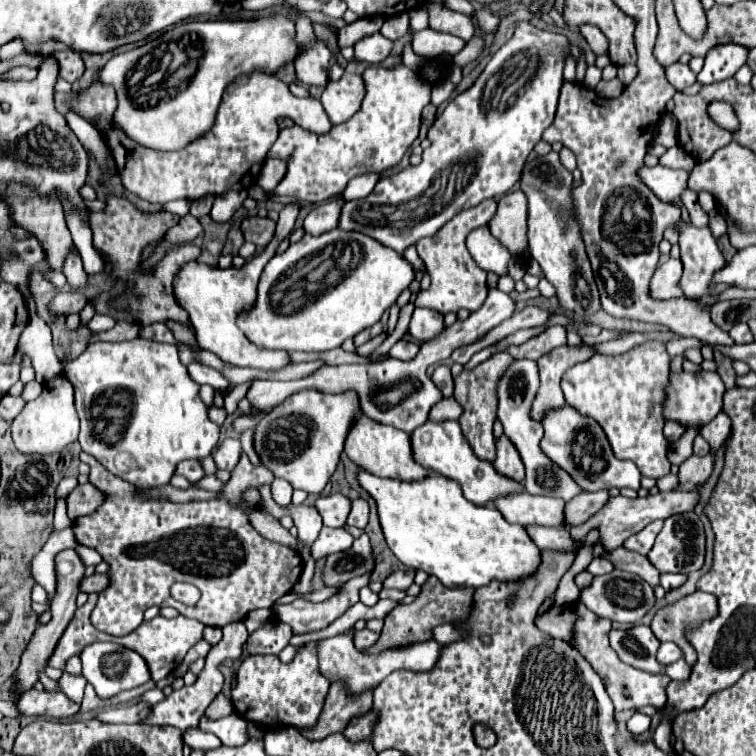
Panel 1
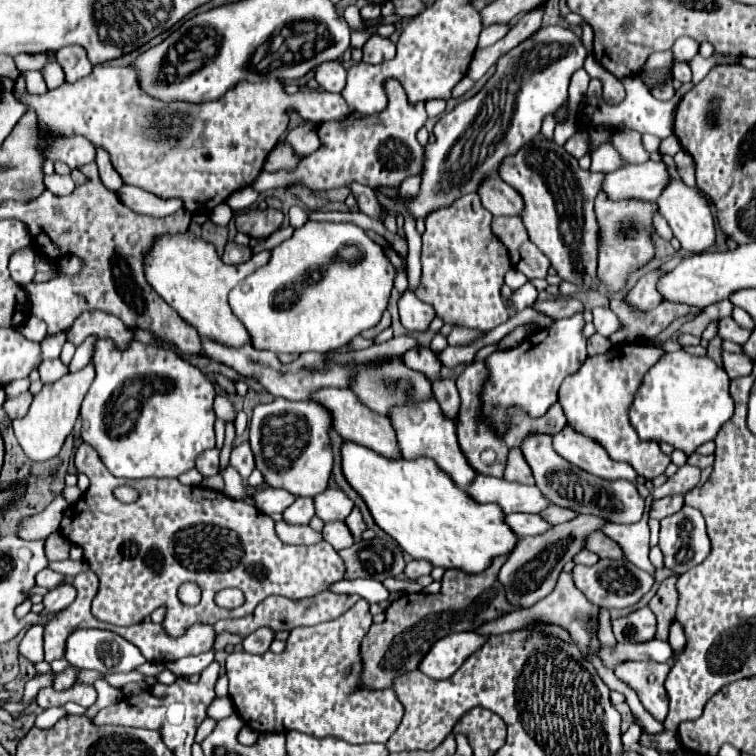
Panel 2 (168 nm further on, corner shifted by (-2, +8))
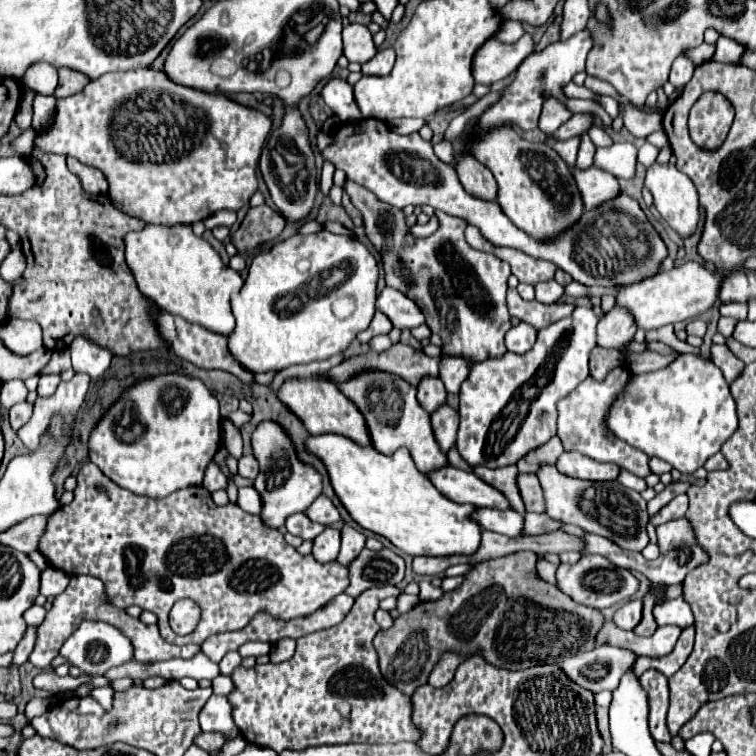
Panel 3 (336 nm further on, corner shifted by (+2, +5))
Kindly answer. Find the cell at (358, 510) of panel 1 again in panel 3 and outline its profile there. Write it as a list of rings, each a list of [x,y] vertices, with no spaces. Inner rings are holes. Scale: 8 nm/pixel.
[[[344,525],[344,529],[342,529],[342,549],[340,549],[336,561],[340,565],[348,567],[360,555],[360,551],[364,549],[364,539],[366,537],[360,531],[352,529],[350,525]]]

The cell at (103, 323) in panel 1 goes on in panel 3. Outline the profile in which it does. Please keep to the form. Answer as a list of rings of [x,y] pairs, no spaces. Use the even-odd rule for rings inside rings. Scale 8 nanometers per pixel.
[[[74,339],[70,345],[72,353],[72,367],[76,373],[86,373],[92,379],[98,379],[108,369],[112,355],[92,343],[86,343],[86,339]]]

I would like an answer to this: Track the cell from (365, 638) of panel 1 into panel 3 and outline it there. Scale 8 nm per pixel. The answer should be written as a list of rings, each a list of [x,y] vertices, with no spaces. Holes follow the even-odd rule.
[[[372,587],[356,599],[352,611],[342,623],[298,639],[296,653],[290,661],[278,665],[256,665],[254,669],[238,667],[232,675],[236,691],[232,691],[228,699],[234,705],[234,721],[242,737],[254,745],[274,749],[276,753],[282,753],[284,749],[302,751],[336,743],[418,743],[422,731],[412,723],[412,701],[382,677],[378,653],[372,645],[374,635],[380,631],[380,625],[374,619],[378,603],[396,595],[400,595],[398,587]]]

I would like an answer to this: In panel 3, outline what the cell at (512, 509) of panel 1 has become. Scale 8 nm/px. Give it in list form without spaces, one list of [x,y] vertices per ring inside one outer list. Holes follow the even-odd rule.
[[[450,463],[430,471],[428,479],[442,495],[446,495],[456,503],[470,503],[474,507],[510,509],[510,505],[506,503],[506,497],[500,491],[496,491],[494,487],[478,479],[474,473],[460,471]]]

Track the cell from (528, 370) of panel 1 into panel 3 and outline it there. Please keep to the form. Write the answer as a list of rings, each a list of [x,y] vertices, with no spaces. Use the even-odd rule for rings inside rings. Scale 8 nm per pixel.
[[[542,467],[542,471],[538,471],[538,479],[546,495],[546,513],[554,521],[572,523],[584,529],[586,533],[602,535],[626,551],[642,551],[648,545],[648,511],[646,501],[640,497],[638,491],[626,489],[618,481],[592,483],[566,477],[556,467]],[[588,491],[592,491],[592,497],[586,497]]]

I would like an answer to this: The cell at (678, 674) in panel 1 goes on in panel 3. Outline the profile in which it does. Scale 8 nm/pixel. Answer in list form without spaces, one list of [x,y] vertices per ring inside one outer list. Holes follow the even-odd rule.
[[[680,596],[669,600],[666,605],[656,605],[654,607],[654,621],[658,625],[680,625],[688,627],[694,623],[689,604]]]

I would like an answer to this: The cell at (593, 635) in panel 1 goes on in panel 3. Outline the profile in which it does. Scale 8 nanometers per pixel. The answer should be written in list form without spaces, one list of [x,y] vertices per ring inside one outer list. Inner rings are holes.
[[[648,669],[640,675],[642,687],[650,695],[650,733],[656,741],[670,743],[670,733],[666,727],[666,711],[668,711],[668,677],[656,669]]]

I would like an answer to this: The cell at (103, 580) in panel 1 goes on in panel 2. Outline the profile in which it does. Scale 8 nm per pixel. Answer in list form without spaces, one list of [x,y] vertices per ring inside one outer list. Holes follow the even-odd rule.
[[[62,584],[60,588],[54,588],[50,590],[46,596],[44,596],[44,614],[48,612],[56,612],[56,610],[62,610],[66,606],[70,606],[76,598],[76,588],[72,584]]]

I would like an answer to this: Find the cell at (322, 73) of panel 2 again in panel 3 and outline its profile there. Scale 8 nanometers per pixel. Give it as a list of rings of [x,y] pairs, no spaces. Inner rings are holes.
[[[330,79],[322,89],[322,97],[324,97],[324,103],[332,109],[332,113],[342,123],[356,123],[356,121],[364,119],[356,105],[352,85],[348,85],[346,81]]]

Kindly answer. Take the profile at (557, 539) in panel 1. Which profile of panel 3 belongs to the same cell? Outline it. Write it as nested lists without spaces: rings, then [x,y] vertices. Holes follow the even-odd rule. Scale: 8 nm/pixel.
[[[478,507],[470,519],[474,519],[480,527],[484,527],[486,531],[494,531],[500,535],[508,535],[508,537],[518,537],[522,533],[522,515],[518,515],[512,509],[500,511],[500,509],[482,509]]]

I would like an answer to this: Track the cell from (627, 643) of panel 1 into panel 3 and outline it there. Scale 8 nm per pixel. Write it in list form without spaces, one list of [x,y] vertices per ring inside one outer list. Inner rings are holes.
[[[632,599],[614,613],[614,623],[626,631],[632,631],[640,623],[640,619],[642,619],[642,599]]]

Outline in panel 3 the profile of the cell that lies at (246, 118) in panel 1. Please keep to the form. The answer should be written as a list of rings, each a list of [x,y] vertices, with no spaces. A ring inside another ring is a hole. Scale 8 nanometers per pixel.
[[[140,67],[106,73],[90,81],[80,93],[60,99],[54,123],[48,131],[38,133],[34,143],[42,151],[70,155],[90,167],[98,167],[110,183],[108,197],[118,211],[150,225],[174,227],[204,221],[222,209],[238,211],[248,203],[258,187],[258,159],[270,129],[270,117],[260,111],[238,105],[224,95],[178,85],[164,71]]]

